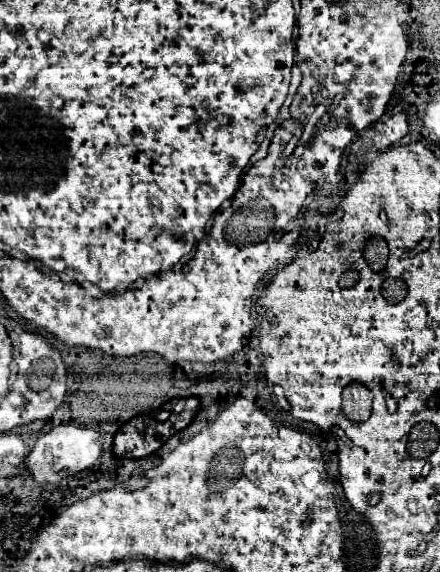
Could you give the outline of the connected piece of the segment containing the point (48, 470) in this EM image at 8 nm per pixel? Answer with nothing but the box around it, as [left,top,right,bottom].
[26,425,102,485]

